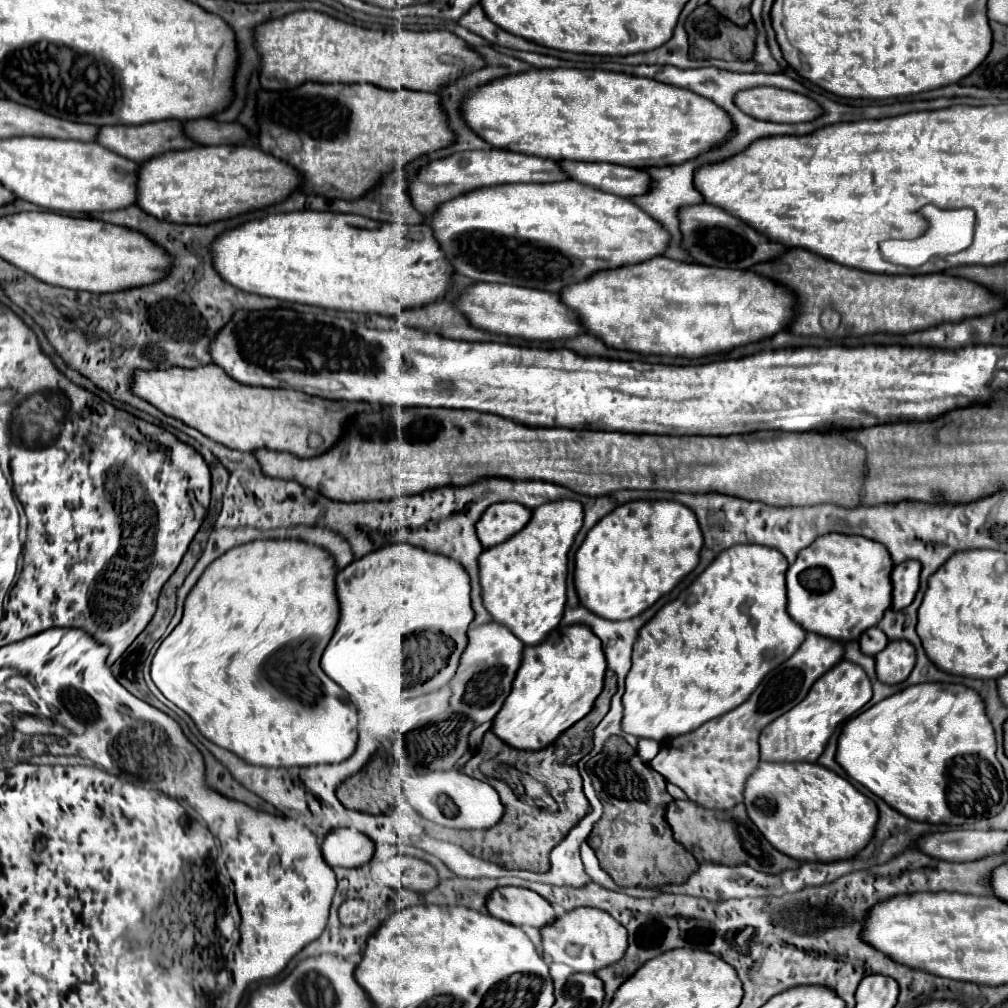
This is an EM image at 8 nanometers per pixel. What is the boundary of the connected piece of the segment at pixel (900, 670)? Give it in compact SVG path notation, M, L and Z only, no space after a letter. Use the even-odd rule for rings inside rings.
M906 640L890 642L880 654L876 654L876 674L884 684L904 682L916 664L916 650Z

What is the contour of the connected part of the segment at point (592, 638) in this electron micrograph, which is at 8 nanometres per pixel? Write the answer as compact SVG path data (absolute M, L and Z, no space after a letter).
M584 626L556 628L540 646L526 646L512 692L492 720L492 732L516 750L542 750L582 720L604 686L606 660L600 638Z

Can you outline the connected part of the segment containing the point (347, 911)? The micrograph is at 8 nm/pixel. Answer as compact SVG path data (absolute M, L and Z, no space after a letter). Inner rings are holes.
M346 900L346 902L342 902L342 906L338 910L340 922L344 926L354 926L354 924L364 922L366 914L368 914L368 904L364 900Z

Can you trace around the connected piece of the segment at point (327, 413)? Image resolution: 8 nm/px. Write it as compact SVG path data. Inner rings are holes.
M216 364L196 368L172 366L166 370L134 370L130 390L166 416L196 428L210 440L232 450L268 448L276 452L290 452L300 458L312 458L328 450L338 438L344 420L356 412L370 410L366 402L336 402L318 396L308 396L298 390L270 390L260 386L244 386L224 374ZM318 432L322 444L312 448L308 436Z

